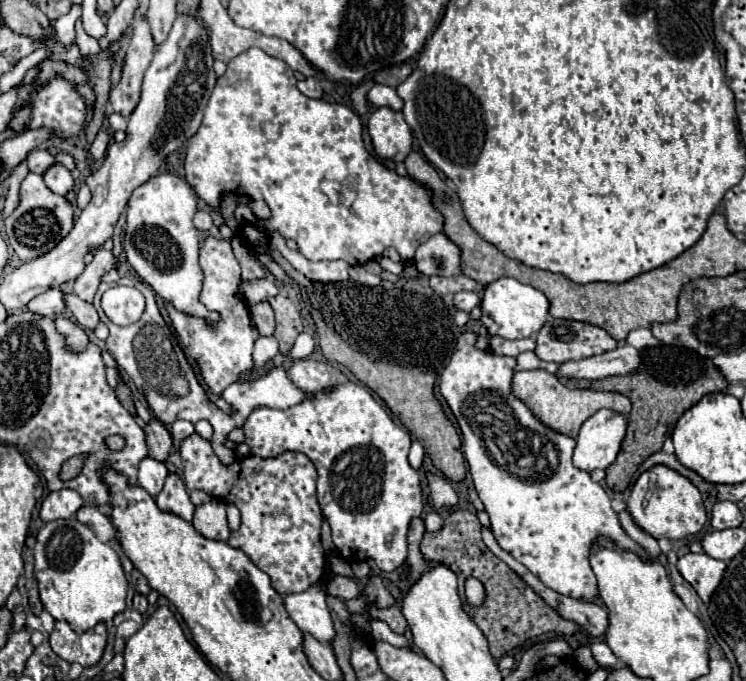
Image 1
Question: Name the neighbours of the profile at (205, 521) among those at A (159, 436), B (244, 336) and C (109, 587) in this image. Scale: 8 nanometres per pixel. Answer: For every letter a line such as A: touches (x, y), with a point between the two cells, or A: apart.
A: apart
B: apart
C: apart

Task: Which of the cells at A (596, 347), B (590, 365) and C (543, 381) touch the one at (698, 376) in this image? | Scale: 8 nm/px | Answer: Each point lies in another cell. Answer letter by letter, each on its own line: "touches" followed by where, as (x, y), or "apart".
A: apart
B: touches (608, 375)
C: touches (605, 391)

